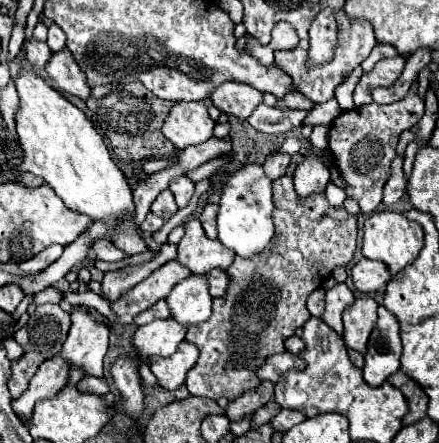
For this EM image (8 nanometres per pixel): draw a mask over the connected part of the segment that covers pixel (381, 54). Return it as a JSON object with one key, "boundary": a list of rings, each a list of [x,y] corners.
{"boundary":[[[375,45],[375,49],[371,51],[371,55],[365,59],[365,63],[363,63],[361,67],[363,67],[363,71],[367,73],[371,67],[375,67],[377,61],[387,59],[387,57],[395,57],[395,55],[399,55],[395,47],[391,47],[391,45]]]}

